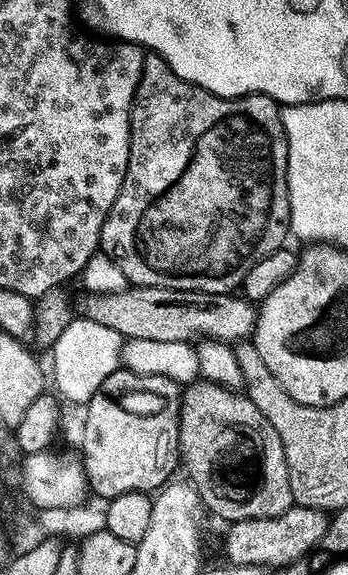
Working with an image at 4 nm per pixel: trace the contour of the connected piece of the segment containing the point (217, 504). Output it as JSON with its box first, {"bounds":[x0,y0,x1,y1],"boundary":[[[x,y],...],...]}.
{"bounds":[179,382,295,524],"boundary":[[[212,382],[189,384],[181,394],[179,445],[181,466],[187,473],[185,476],[194,486],[203,506],[224,523],[232,524],[250,518],[276,518],[293,508],[295,501],[290,491],[285,448],[270,421],[245,394],[224,389]]]}

